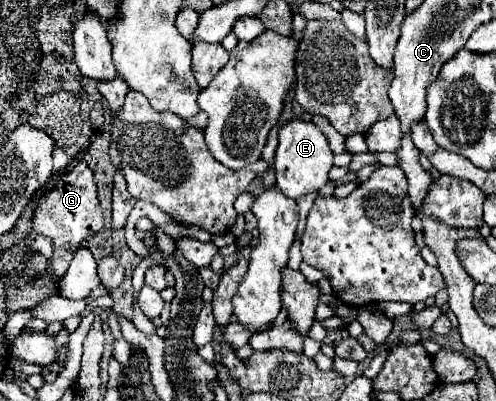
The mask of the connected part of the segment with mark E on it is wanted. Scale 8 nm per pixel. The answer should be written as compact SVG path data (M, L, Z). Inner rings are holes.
M302 120L286 122L278 132L276 148L276 186L288 196L298 200L304 194L320 190L328 182L328 170L332 168L332 150L326 136L312 124Z

